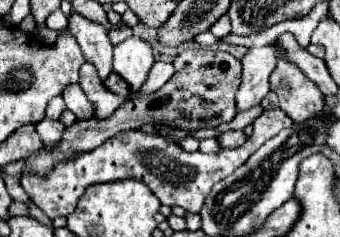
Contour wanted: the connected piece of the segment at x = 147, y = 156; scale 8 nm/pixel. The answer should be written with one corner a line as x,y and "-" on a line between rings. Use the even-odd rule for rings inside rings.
265,110
255,122
253,122
253,134
251,138
233,150
221,150
219,154
203,154
203,152
187,152
179,144
165,140
157,134
147,134
143,130
125,130
121,134
115,134
113,138
105,140
101,146
89,152
73,154
67,160
57,162
49,174
23,174
21,186
27,192
27,196
53,220
57,216
69,216
79,196
93,184
105,184
105,182
117,182
117,180
139,180
149,186
149,190
159,198
165,206
181,206
189,214
199,214
199,210
205,204
205,198
209,196
209,190
217,180
223,180
225,176
233,174
241,164
247,162
249,154
257,150
261,144
265,144
269,138
279,134
283,128
289,128
293,120
281,112

